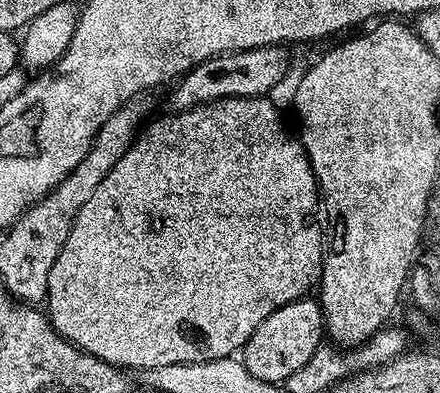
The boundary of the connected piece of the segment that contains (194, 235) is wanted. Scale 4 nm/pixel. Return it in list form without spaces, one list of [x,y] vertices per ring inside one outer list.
[[[252,96],[251,98],[223,98],[215,102],[207,102],[200,104],[194,108],[188,108],[182,112],[173,112],[162,118],[158,124],[153,124],[149,129],[146,127],[130,145],[126,153],[119,158],[110,173],[103,178],[99,186],[91,198],[84,203],[83,208],[79,210],[79,214],[75,215],[75,220],[71,226],[71,234],[67,234],[67,242],[63,242],[63,250],[59,250],[59,258],[55,258],[55,266],[51,266],[51,274],[47,274],[47,290],[45,291],[44,303],[49,304],[47,307],[47,315],[53,329],[69,343],[76,348],[81,349],[89,356],[99,358],[103,362],[112,364],[115,368],[129,370],[128,368],[137,368],[136,370],[144,370],[147,368],[158,368],[159,366],[175,366],[175,362],[211,362],[215,358],[227,358],[234,354],[240,353],[244,349],[245,344],[251,338],[251,334],[255,334],[255,330],[267,318],[271,318],[271,314],[275,314],[275,310],[279,310],[283,306],[287,306],[291,302],[308,297],[309,292],[318,287],[321,279],[321,262],[323,259],[323,228],[317,225],[317,216],[319,220],[319,189],[317,179],[313,173],[311,162],[307,158],[305,148],[296,135],[293,136],[285,129],[285,124],[281,121],[281,112],[272,104],[272,99],[264,96]]]

